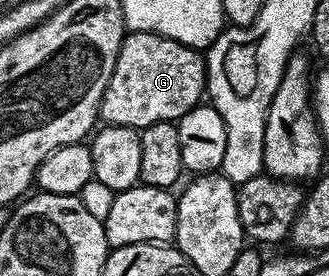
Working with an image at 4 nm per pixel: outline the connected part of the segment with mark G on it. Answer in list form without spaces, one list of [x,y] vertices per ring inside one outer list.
[[[133,31],[123,36],[123,44],[117,53],[117,65],[113,69],[113,77],[109,77],[109,85],[105,89],[105,97],[99,106],[99,119],[104,124],[117,127],[133,127],[142,129],[154,123],[177,121],[189,109],[200,106],[207,85],[207,64],[202,54],[198,55],[195,47],[187,47],[184,43],[173,41],[153,31]]]

